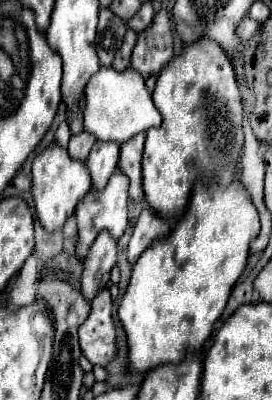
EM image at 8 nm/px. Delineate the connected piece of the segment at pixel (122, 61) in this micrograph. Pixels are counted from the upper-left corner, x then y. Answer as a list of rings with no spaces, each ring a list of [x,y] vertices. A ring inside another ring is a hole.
[[[129,30],[125,40],[123,40],[123,46],[115,54],[115,60],[113,60],[113,68],[115,70],[127,70],[129,68],[129,64],[131,64],[131,52],[133,52],[135,42],[137,42],[137,32]]]

